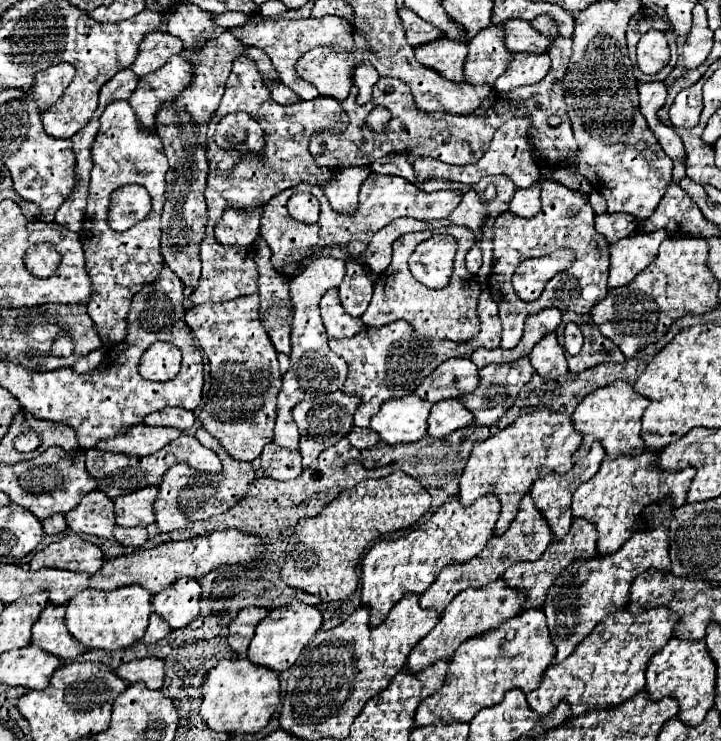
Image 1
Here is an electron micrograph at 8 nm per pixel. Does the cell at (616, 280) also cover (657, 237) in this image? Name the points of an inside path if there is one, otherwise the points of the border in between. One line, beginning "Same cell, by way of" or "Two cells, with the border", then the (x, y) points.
Same cell, by way of (615, 274), (653, 243)

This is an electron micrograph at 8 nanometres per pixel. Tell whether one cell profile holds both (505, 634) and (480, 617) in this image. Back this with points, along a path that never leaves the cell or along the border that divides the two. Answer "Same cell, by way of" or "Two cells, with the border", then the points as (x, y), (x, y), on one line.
Two cells, with the border (451, 659), (456, 649), (464, 641), (467, 641), (470, 637), (475, 637), (500, 627), (506, 619), (517, 615), (525, 608)

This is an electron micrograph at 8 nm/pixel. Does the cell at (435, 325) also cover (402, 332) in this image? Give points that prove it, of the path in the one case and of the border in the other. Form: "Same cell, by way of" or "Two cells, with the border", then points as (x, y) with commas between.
Two cells, with the border (364, 326), (383, 327), (395, 320), (404, 320), (411, 324), (417, 339), (443, 339), (456, 343), (467, 343), (473, 339)

